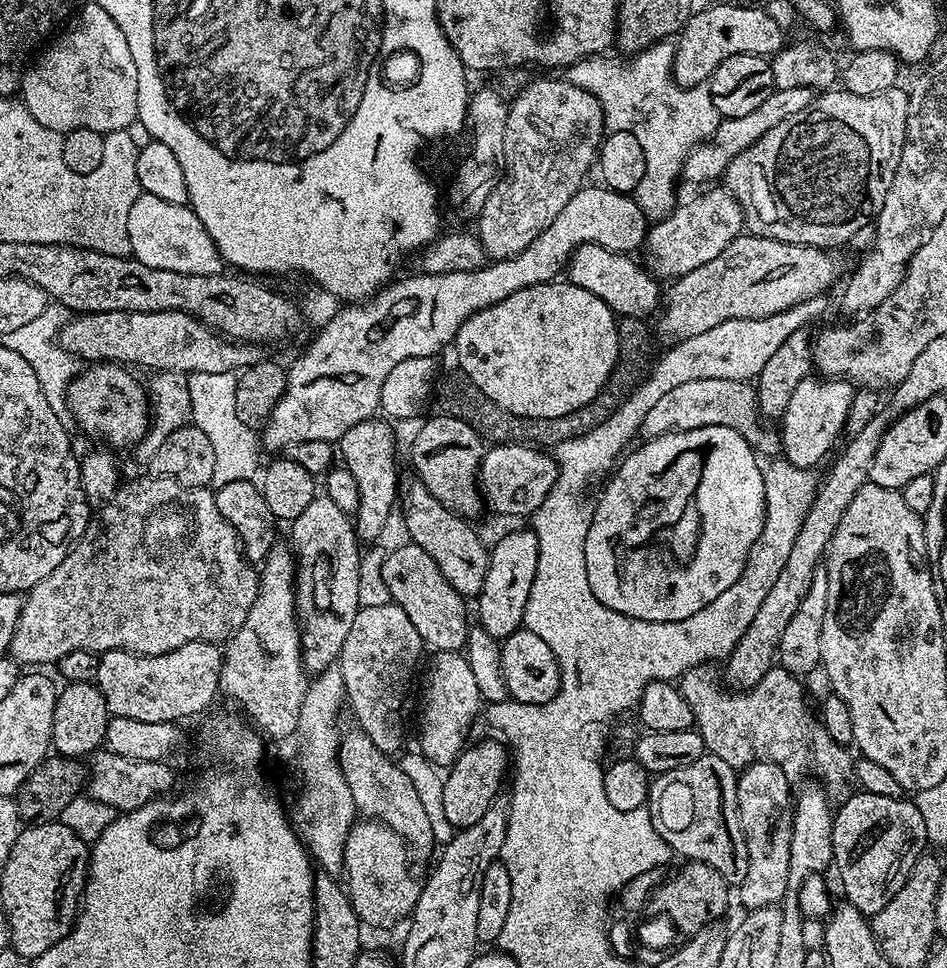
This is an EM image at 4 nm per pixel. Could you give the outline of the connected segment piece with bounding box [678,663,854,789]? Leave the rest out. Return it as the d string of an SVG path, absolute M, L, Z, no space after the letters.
M711 663L699 664L686 670L678 680L680 693L690 706L695 727L704 737L705 749L711 755L722 758L726 766L737 770L749 768L757 762L771 761L778 765L792 782L796 782L799 776L806 775L808 768L813 768L820 775L819 783L829 789L844 788L848 780L850 784L850 777L854 772L854 756L848 753L850 751L847 747L840 745L827 733L815 711L808 712L804 705L804 688L800 685L803 683L797 677L785 668L774 666L753 688L729 690L722 683L721 673L712 668L715 667Z

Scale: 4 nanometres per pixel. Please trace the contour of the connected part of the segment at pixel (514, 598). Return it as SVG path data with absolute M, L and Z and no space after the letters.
M524 526L517 532L508 532L496 545L491 545L486 578L482 582L479 596L474 600L474 616L480 619L477 620L479 627L484 628L493 640L503 642L522 627L526 598L530 598L530 586L534 586L537 570L538 538L531 527Z

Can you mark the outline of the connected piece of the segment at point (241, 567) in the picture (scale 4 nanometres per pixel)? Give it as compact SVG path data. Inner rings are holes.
M147 475L141 480L132 480L129 484L128 481L121 483L115 494L99 505L94 516L95 522L88 523L83 536L72 545L66 558L62 558L62 562L58 562L58 566L54 566L54 570L46 574L46 578L42 578L42 582L38 582L38 586L31 588L23 597L20 605L20 624L16 628L10 649L11 659L15 660L17 665L55 665L63 656L74 650L103 654L111 648L120 648L124 652L136 652L139 656L166 654L170 650L178 650L178 646L186 646L186 642L195 640L227 641L232 633L242 626L242 622L246 622L246 614L250 614L250 606L254 606L254 598L260 589L258 572L253 565L245 561L240 537L236 535L234 526L230 526L230 522L222 518L215 491L211 487L187 488L165 476Z

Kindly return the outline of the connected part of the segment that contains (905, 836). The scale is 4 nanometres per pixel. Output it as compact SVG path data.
M853 792L832 817L832 862L844 887L843 899L865 918L871 918L906 886L914 862L925 855L924 846L929 841L926 825L912 798Z

